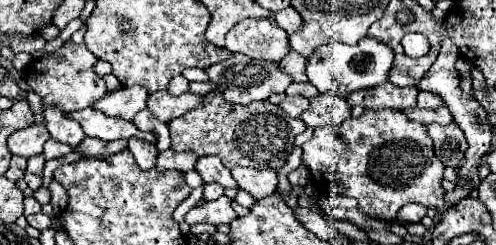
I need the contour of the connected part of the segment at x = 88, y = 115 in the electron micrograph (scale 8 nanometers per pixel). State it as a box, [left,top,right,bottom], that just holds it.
[70,108,158,144]

